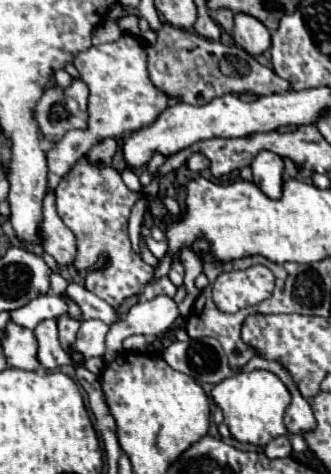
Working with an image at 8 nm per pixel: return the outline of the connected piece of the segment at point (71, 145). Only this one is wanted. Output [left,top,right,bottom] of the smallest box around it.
[45,35,179,189]

